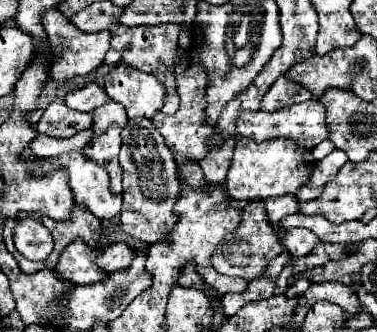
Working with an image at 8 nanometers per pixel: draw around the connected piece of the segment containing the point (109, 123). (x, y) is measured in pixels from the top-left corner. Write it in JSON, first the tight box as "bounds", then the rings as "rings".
{"bounds":[83,101,127,195],"rings":[[[107,101],[105,105],[93,111],[93,137],[85,145],[83,153],[101,165],[109,173],[109,189],[111,193],[121,195],[121,175],[123,169],[119,165],[119,149],[121,149],[121,127],[127,125],[125,107],[117,101]]]}

